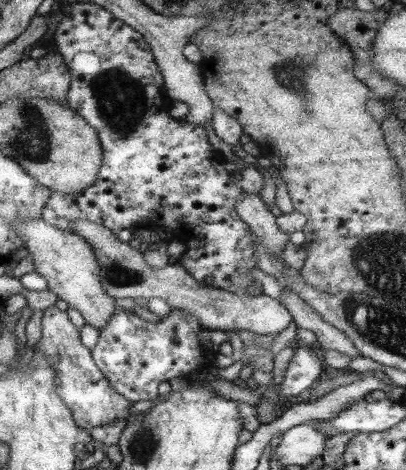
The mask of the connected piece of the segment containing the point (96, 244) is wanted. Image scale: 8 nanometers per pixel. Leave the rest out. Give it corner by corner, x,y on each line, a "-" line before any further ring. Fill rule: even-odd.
80,219
72,221
72,233
86,239
101,267
102,289
113,299
151,297
163,299
170,308
191,312
199,324
213,330
245,330
259,335
278,335
291,325
292,313
278,300
269,295
236,295
229,291
208,287
199,283
183,266
178,263
167,264
161,269
151,267
139,250
131,247
115,236
111,229
93,221

